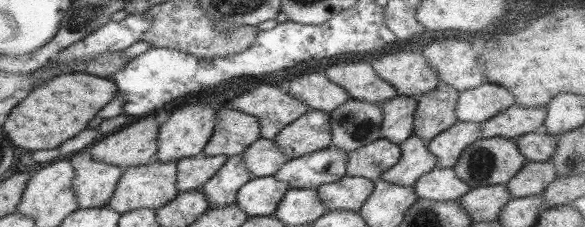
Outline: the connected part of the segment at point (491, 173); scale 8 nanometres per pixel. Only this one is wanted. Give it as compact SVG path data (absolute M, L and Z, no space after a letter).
M486 137L478 138L472 144L466 145L451 169L458 179L473 189L484 185L504 185L525 163L526 160L518 151L513 139Z

